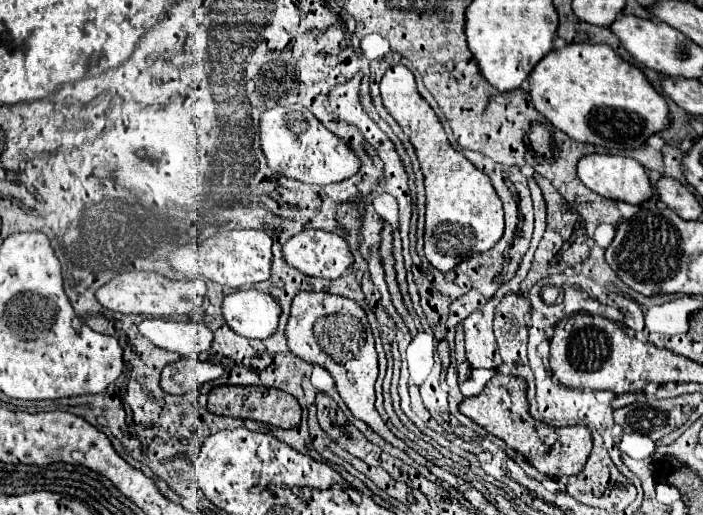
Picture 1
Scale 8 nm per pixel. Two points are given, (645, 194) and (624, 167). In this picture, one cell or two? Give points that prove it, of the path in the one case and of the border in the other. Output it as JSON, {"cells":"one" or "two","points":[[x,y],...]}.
{"cells":"one","points":[[640,178]]}

